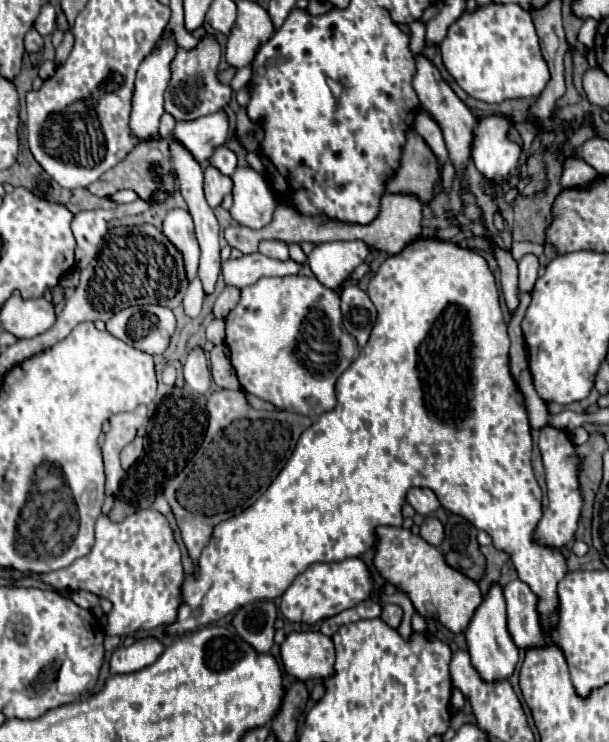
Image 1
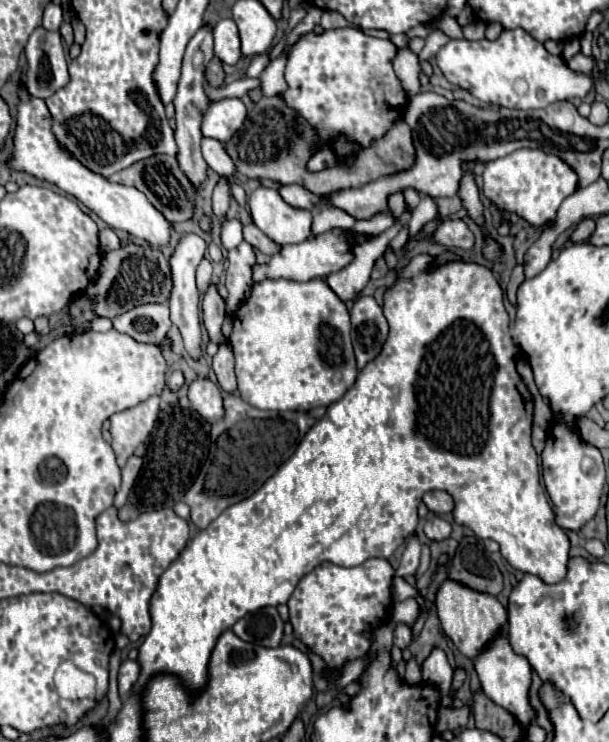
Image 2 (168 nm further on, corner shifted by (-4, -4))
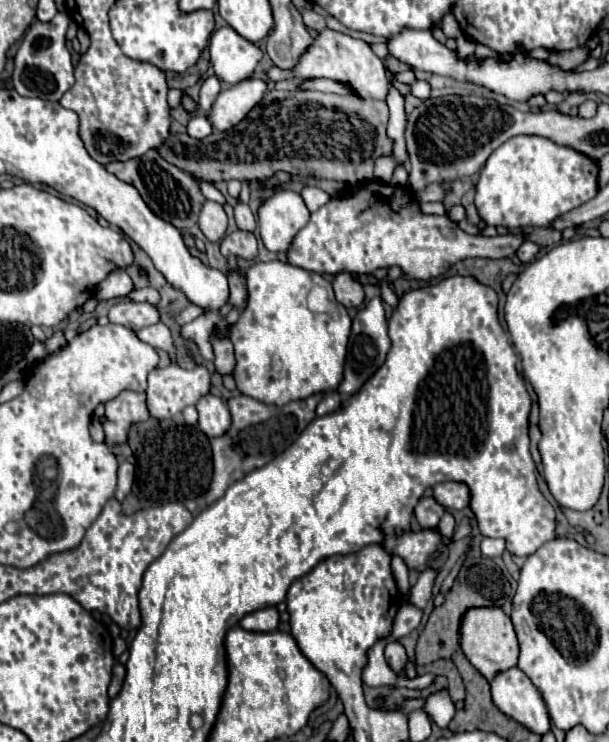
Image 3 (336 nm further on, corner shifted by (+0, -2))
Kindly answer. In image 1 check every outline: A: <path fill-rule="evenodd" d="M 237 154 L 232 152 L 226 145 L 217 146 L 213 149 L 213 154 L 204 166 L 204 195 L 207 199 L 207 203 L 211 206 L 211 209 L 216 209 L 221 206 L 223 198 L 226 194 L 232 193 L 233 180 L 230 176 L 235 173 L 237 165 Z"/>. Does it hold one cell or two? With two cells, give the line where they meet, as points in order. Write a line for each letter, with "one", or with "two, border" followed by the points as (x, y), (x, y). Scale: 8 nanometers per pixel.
A: two, border (207, 164), (211, 164), (229, 177)

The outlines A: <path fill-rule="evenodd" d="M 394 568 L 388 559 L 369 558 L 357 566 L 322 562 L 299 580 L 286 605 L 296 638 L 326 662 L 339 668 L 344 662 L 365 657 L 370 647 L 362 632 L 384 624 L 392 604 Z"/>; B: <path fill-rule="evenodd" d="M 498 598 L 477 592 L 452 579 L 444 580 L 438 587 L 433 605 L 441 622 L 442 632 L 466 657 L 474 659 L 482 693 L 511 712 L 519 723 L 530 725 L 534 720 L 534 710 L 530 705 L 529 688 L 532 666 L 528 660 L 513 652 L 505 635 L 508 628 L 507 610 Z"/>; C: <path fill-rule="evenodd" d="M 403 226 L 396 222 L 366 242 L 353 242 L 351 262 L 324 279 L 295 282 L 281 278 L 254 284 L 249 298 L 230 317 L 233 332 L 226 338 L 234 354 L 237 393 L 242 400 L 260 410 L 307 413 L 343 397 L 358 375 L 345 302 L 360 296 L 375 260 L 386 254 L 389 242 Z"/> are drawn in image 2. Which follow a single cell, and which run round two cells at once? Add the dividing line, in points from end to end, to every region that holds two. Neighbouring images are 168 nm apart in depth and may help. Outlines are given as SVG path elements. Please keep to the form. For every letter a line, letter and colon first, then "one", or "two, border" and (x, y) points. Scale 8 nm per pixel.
A: one
B: two, border (504, 634), (498, 632), (473, 658)
C: two, border (325, 278), (328, 287), (344, 302)

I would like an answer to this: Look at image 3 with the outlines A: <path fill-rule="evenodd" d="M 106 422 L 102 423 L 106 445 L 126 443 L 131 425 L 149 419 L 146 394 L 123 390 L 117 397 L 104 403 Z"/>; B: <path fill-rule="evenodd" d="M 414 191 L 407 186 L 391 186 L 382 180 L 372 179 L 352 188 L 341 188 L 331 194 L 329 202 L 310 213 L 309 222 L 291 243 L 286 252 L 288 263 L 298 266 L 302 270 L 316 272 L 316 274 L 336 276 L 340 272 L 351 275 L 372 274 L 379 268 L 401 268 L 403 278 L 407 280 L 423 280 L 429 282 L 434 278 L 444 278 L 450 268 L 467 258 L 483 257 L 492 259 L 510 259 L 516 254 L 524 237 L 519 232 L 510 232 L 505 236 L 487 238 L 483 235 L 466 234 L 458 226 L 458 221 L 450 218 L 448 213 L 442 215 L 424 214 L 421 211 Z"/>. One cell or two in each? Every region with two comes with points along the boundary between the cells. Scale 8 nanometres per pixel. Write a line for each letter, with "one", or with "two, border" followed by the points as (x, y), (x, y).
A: one
B: one

